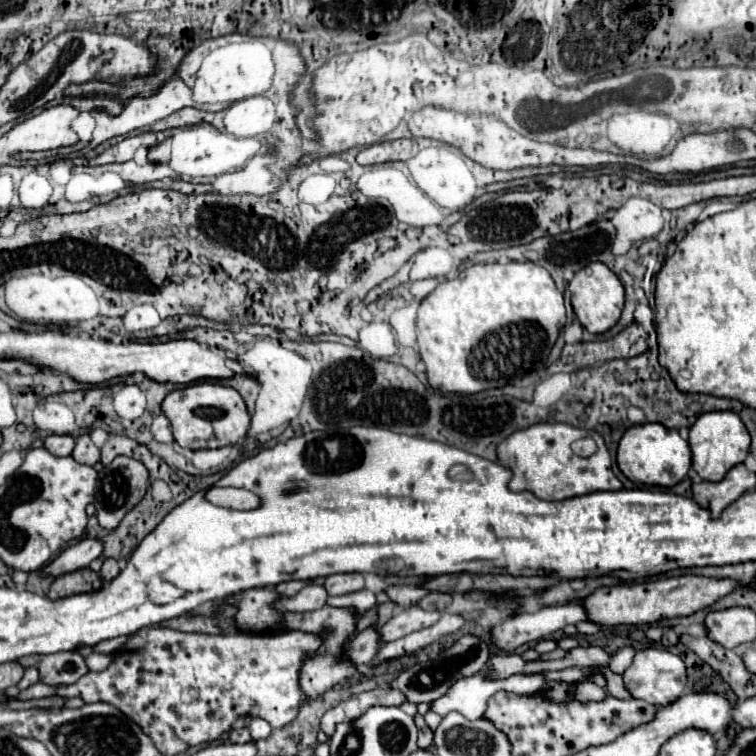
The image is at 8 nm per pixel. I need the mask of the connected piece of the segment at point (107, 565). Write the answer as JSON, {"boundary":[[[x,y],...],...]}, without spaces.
{"boundary":[[[105,559],[105,561],[103,561],[103,567],[101,567],[101,577],[103,577],[105,581],[111,581],[117,573],[119,573],[117,561],[115,561],[115,559]]]}

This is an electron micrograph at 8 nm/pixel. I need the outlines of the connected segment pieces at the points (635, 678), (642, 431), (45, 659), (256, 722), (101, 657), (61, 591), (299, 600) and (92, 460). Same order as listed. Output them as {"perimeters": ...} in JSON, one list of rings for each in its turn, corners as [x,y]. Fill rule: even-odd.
{"perimeters":[[[[649,647],[635,653],[631,667],[623,673],[623,681],[635,699],[643,699],[655,707],[665,707],[677,701],[687,691],[687,667],[679,655]]],[[[639,423],[623,433],[617,449],[617,465],[633,483],[673,487],[685,479],[691,469],[691,449],[677,429],[669,429],[661,423]]],[[[65,651],[57,655],[29,655],[19,659],[23,667],[37,667],[41,675],[41,683],[57,687],[71,685],[85,673],[89,673],[85,665],[85,657],[79,651]]],[[[255,717],[255,719],[251,719],[251,723],[249,723],[249,731],[251,731],[251,737],[257,741],[257,739],[265,739],[265,737],[273,731],[273,727],[271,727],[265,719]]],[[[93,653],[87,657],[87,663],[89,663],[91,671],[105,671],[113,663],[113,655],[111,653]]],[[[91,569],[87,571],[73,571],[73,573],[65,573],[59,575],[51,589],[49,589],[49,597],[51,599],[61,599],[61,597],[69,597],[69,595],[77,595],[77,593],[87,593],[87,591],[97,591],[101,587],[101,577],[97,573],[93,573]]],[[[307,585],[295,597],[281,597],[275,601],[275,609],[279,611],[315,611],[321,609],[327,601],[325,587]]],[[[83,433],[83,435],[77,437],[77,443],[75,443],[75,449],[73,449],[71,457],[77,459],[79,463],[95,465],[95,463],[99,461],[99,449],[97,449],[95,443],[89,439],[89,435]]]]}

